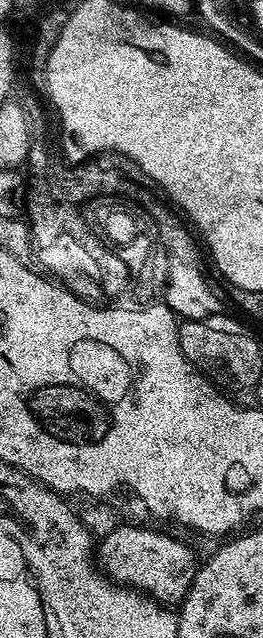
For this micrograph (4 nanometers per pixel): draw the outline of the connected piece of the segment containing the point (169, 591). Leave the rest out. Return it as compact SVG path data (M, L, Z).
M118 523L111 534L100 537L95 548L99 568L110 581L148 594L162 605L172 605L184 600L193 579L197 576L199 559L181 540L173 536L164 536L153 528L140 528L137 524Z

